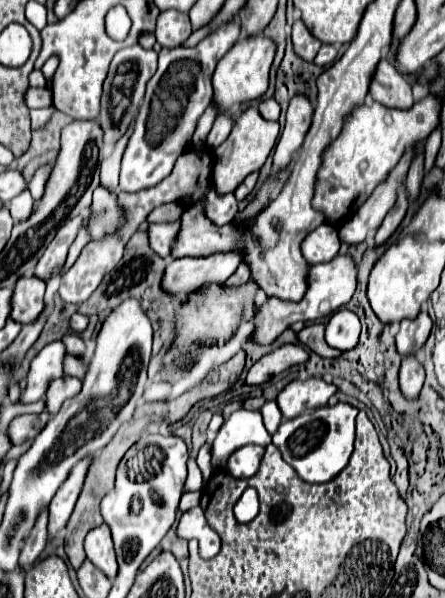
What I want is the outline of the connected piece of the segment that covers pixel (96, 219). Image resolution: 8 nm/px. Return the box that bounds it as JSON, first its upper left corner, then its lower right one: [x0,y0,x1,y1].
[90,187,120,239]

